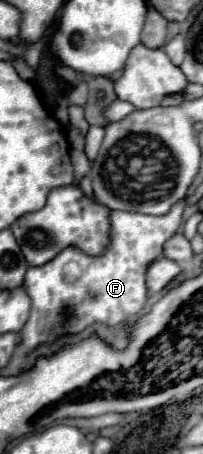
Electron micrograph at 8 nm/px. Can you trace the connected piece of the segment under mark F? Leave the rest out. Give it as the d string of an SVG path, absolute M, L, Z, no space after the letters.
M181 199L167 215L159 217L133 211L113 211L111 245L105 255L89 257L75 247L67 247L47 265L29 267L23 287L31 297L31 315L19 333L21 343L31 351L43 341L53 341L67 333L79 333L91 323L119 325L137 315L147 301L145 269L161 257L165 239L179 231L185 203L187 199Z

